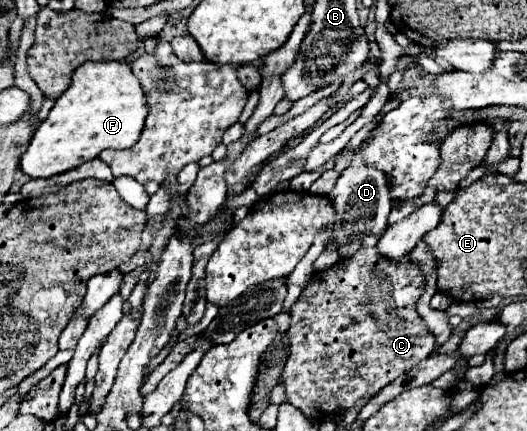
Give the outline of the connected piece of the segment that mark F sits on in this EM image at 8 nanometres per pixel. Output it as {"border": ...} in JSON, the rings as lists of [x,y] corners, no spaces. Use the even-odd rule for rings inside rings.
{"border":[[[85,62],[73,72],[71,86],[57,98],[47,120],[37,126],[27,152],[21,156],[21,170],[29,178],[51,178],[77,168],[83,162],[95,160],[103,150],[125,150],[131,148],[143,130],[147,116],[147,100],[143,100],[143,90],[131,66],[127,62]]]}

